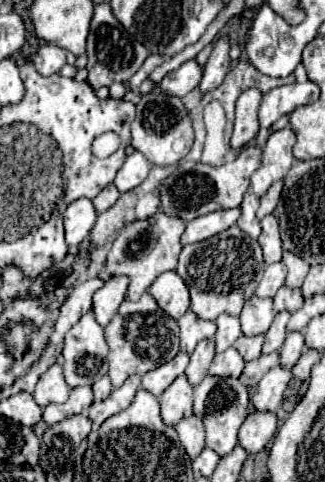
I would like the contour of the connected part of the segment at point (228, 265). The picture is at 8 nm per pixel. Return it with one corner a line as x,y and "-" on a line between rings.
237,225
205,241
185,245
177,273
191,291
191,311
199,319
217,319
221,313
239,315
243,303
255,293
263,277
263,257
257,239
243,233

